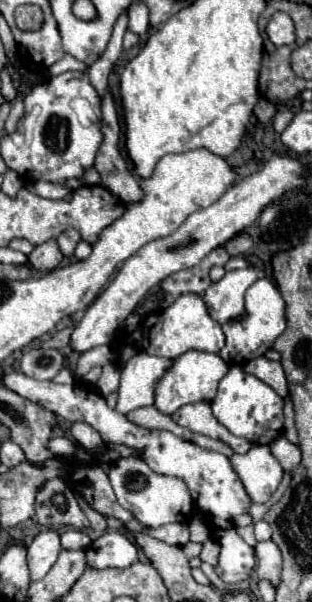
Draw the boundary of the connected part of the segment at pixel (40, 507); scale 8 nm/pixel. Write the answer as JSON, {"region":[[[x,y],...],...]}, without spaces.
{"region":[[[50,479],[36,495],[36,521],[44,527],[58,529],[62,525],[74,529],[88,529],[90,521],[80,509],[74,493],[64,479]]]}

